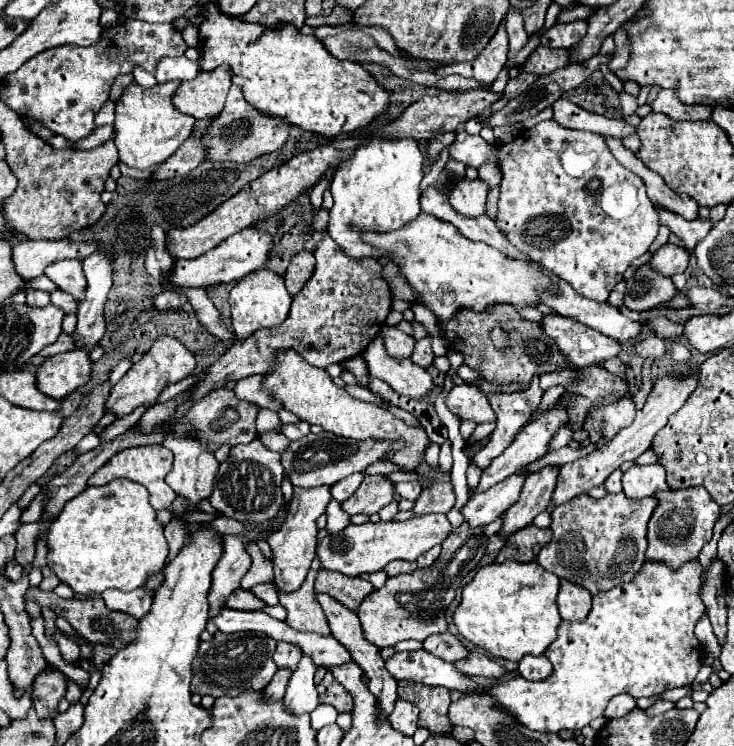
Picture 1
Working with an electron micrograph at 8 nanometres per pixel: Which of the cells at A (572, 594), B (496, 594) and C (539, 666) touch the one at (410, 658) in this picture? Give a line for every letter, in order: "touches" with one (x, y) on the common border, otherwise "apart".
A: touches (584, 618)
B: touches (555, 637)
C: touches (542, 678)

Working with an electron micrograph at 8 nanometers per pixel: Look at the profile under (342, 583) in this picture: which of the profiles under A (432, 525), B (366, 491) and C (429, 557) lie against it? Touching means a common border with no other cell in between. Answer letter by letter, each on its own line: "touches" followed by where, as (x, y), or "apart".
A: touches (340, 572)
B: apart
C: apart

